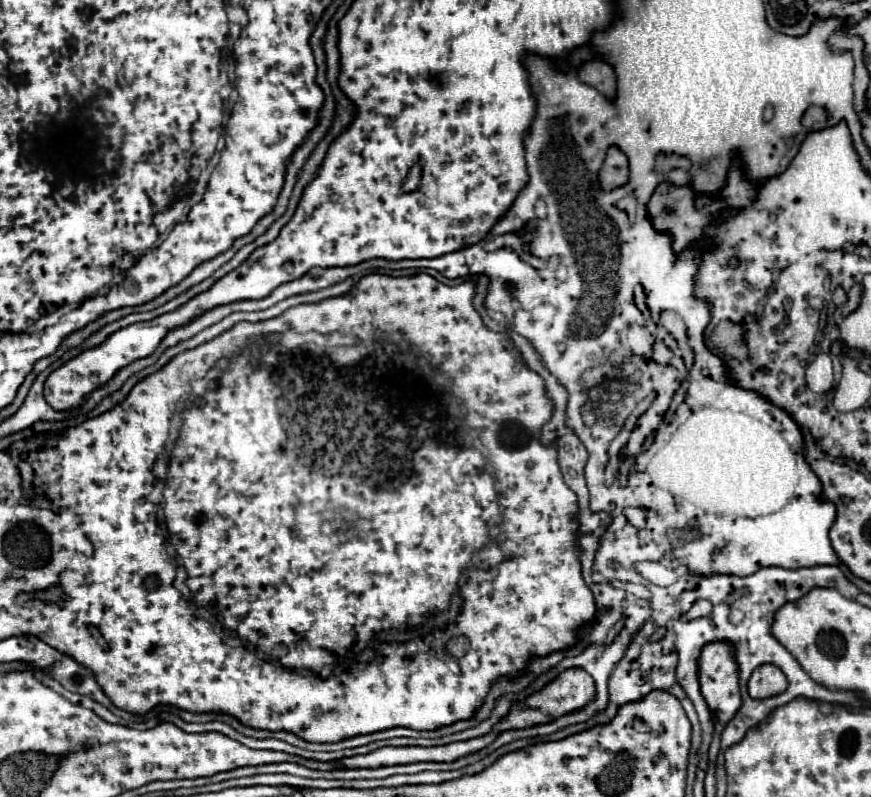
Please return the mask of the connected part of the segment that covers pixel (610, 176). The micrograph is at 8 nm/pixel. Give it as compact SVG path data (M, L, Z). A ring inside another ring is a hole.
M616 147L608 149L604 165L598 171L598 181L604 191L622 187L628 181L628 161L620 149L616 149Z

